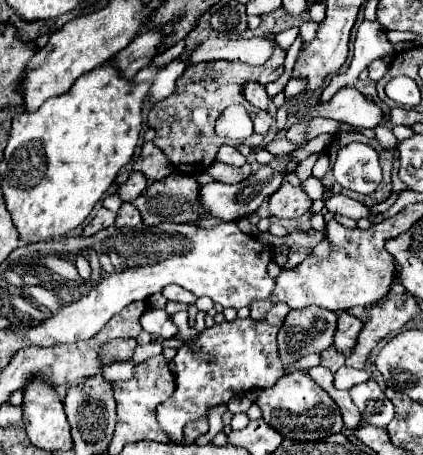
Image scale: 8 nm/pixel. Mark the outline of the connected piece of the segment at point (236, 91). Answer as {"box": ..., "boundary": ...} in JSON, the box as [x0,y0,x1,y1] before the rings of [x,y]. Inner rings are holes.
{"box":[149,47,285,175],"boundary":[[[275,47],[273,55],[259,67],[251,67],[245,63],[233,63],[233,61],[209,61],[209,63],[189,65],[189,69],[177,81],[175,93],[157,101],[153,105],[153,109],[149,111],[149,125],[153,125],[157,131],[157,137],[153,143],[165,153],[165,157],[171,161],[171,165],[179,173],[197,175],[199,171],[207,169],[215,161],[215,155],[217,155],[221,145],[231,143],[231,139],[219,137],[215,133],[215,123],[229,105],[241,103],[247,109],[247,113],[251,115],[255,129],[253,129],[253,135],[249,139],[243,139],[239,143],[245,143],[251,149],[261,147],[273,119],[267,111],[261,111],[243,99],[241,83],[253,79],[261,85],[267,85],[269,81],[279,79],[283,73],[283,59],[285,59],[285,51]]]}

